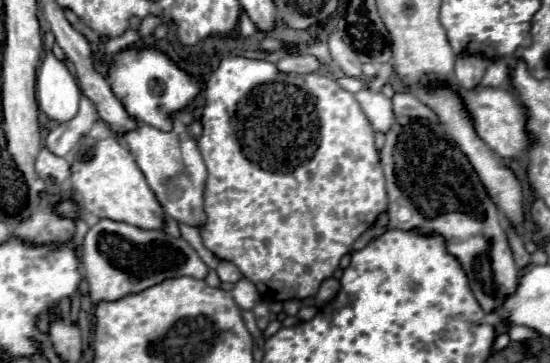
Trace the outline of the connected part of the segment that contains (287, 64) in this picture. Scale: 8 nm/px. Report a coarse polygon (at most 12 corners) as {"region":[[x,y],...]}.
{"region":[[312,54],[286,56],[278,62],[282,72],[316,72],[320,60]]}

